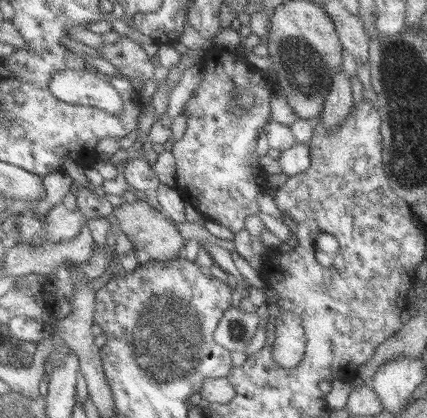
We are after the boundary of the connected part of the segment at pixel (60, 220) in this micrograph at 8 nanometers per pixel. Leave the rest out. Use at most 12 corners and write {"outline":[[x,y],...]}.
{"outline":[[61,202],[44,215],[44,239],[74,237],[89,223],[78,208]]}

